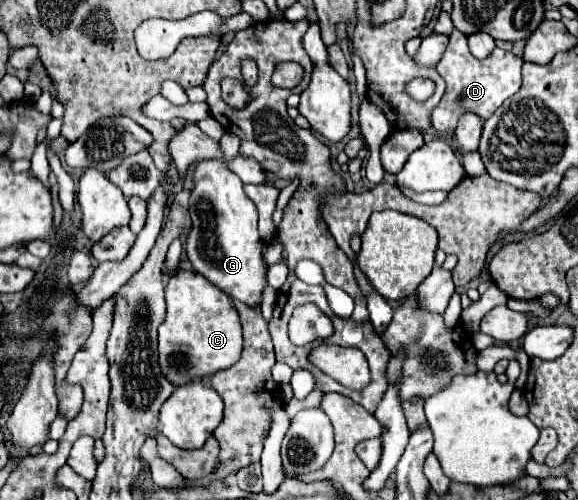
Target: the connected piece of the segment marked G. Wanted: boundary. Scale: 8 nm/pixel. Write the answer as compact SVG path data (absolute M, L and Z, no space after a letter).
M205 160L195 168L189 214L191 230L187 232L185 252L193 270L233 300L247 306L259 306L265 290L267 264L263 262L263 242L257 232L257 208L243 192L243 182L225 162Z

